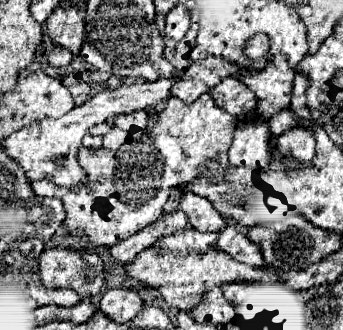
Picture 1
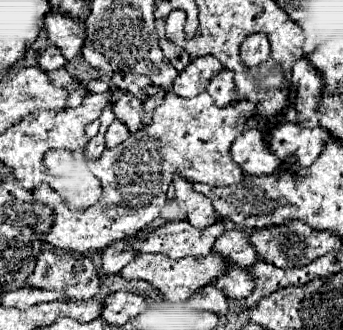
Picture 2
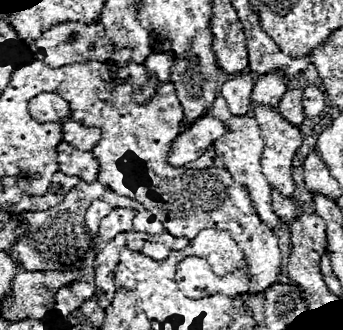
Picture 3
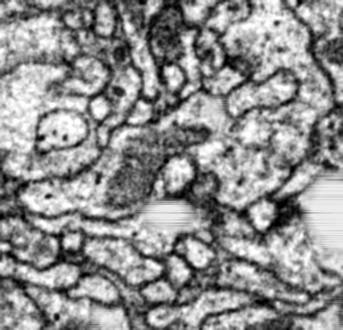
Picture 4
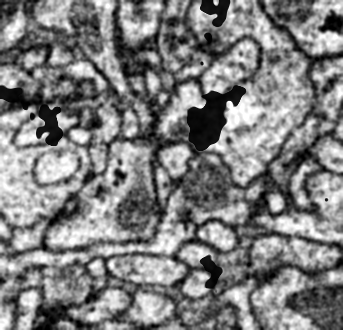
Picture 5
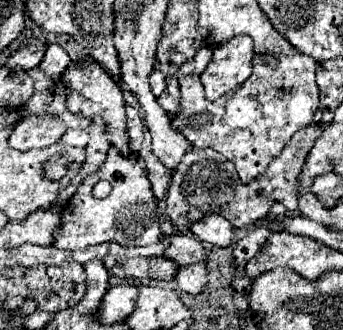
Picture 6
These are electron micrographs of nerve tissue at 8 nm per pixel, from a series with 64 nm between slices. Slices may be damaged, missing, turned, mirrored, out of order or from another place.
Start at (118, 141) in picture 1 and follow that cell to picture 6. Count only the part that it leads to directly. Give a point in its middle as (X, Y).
(134, 126)

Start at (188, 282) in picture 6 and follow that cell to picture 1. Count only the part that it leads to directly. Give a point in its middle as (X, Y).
(215, 309)

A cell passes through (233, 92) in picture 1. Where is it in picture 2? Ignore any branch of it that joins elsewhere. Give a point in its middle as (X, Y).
(222, 89)

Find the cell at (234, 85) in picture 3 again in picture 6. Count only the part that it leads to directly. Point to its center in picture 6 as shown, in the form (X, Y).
(213, 229)

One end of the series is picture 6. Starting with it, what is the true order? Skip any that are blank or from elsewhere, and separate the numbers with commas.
6, 5, 4, 3, 2, 1

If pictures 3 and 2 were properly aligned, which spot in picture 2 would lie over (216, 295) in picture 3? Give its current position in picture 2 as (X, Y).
(35, 182)

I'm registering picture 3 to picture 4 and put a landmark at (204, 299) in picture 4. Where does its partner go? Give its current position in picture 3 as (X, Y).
(271, 69)

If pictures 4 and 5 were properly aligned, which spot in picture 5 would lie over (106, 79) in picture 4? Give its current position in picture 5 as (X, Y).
(82, 104)

